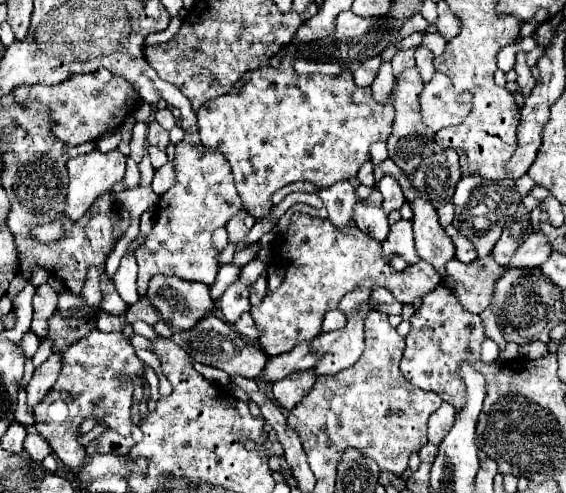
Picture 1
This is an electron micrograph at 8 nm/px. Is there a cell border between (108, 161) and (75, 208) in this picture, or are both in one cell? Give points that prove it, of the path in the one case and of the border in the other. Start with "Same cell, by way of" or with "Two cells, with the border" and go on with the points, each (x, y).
Same cell, by way of (92, 185)

